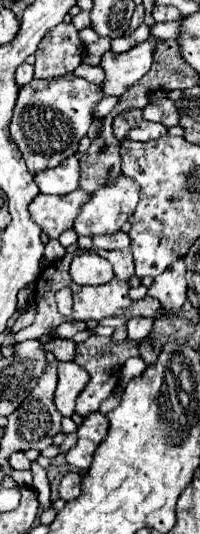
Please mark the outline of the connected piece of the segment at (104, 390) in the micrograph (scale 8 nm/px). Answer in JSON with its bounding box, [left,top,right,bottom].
[75,336,139,416]

